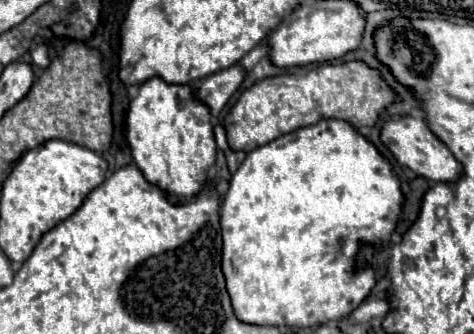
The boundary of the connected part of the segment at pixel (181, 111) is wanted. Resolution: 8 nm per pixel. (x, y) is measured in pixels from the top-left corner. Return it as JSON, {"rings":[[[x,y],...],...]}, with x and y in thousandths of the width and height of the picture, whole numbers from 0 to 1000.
{"rings":[[[323,228],[306,240],[293,281],[276,299],[268,341],[268,425],[285,491],[297,503],[302,527],[348,569],[365,599],[407,599],[437,539],[437,503],[454,485],[454,407],[445,377],[445,335],[432,305],[416,293],[416,263],[407,251],[352,251],[344,234]]]}

